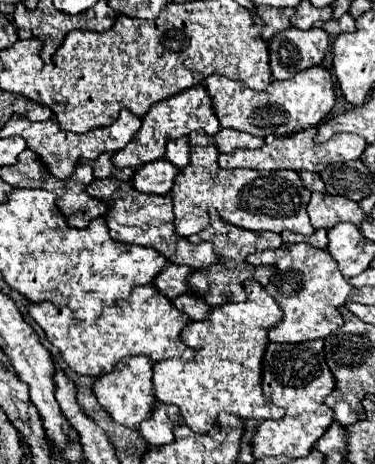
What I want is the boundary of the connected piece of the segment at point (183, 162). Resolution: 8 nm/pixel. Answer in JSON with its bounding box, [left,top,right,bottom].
[165,137,191,169]

